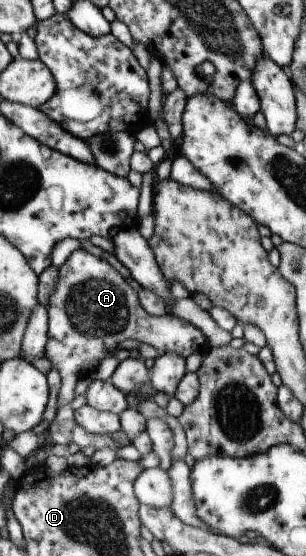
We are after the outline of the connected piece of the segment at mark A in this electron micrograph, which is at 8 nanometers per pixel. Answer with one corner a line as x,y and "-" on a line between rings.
81,249
69,256
67,262
60,266
61,278
51,300
49,300
49,342
47,357
59,372
58,409
71,403
77,394
79,380
85,374
91,375
105,358
111,357
119,344
125,340
138,340
153,346
158,356
162,354
181,354
189,358
197,352
204,357
211,352
211,347
203,332
177,316
157,316
149,314
141,306
139,294
131,284
117,272
107,260
93,256
91,252

